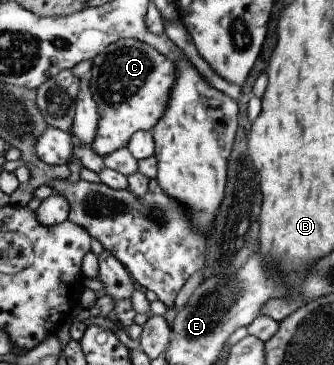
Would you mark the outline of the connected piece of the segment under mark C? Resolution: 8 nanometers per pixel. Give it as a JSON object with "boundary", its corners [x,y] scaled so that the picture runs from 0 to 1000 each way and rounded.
{"boundary":[[[359,107],[287,151],[263,203],[266,244],[296,310],[284,381],[269,397],[281,419],[314,436],[338,414],[374,405],[407,359],[455,356],[500,299],[530,216],[524,200],[515,162],[416,110]]]}

